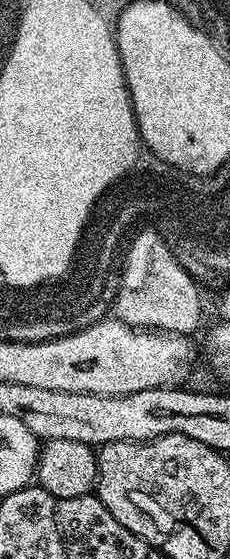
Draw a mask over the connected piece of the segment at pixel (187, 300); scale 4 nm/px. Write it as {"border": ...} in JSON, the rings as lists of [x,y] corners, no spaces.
{"border":[[[137,233],[132,240],[120,290],[116,292],[114,313],[119,320],[133,327],[192,335],[200,325],[200,292],[201,286],[178,263],[178,259],[174,259],[159,233]]]}

